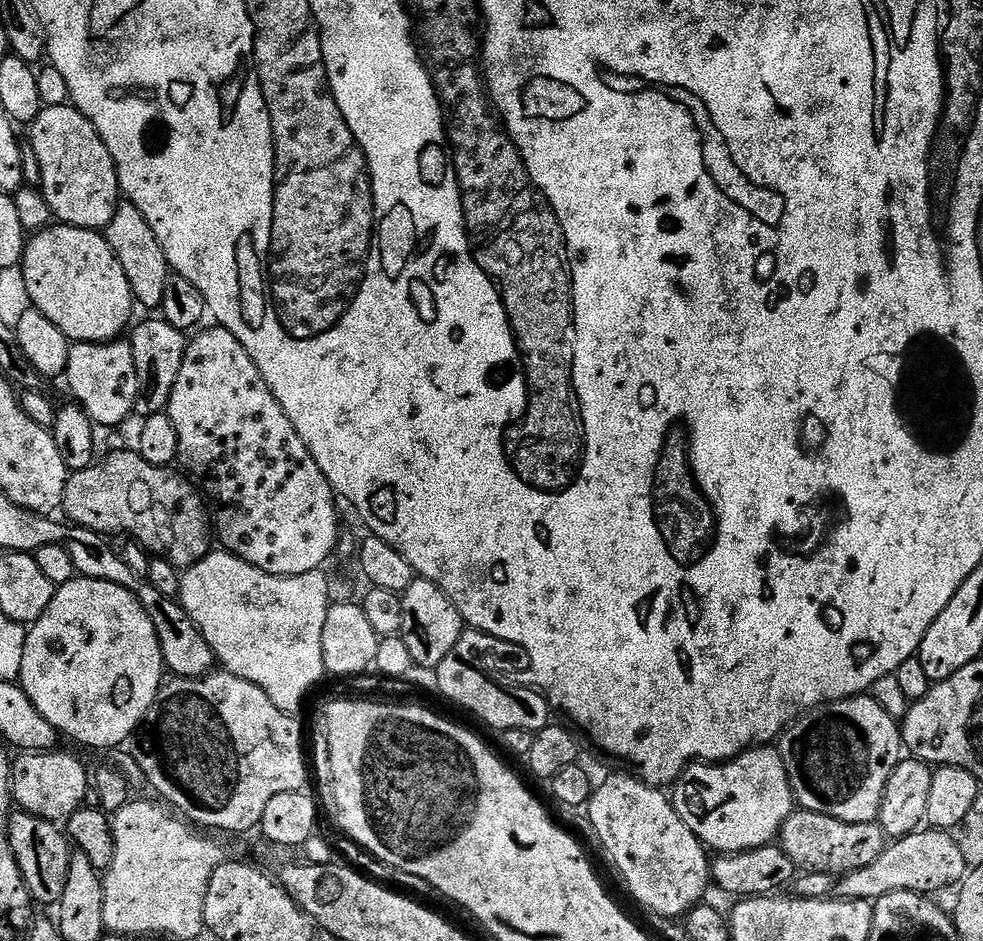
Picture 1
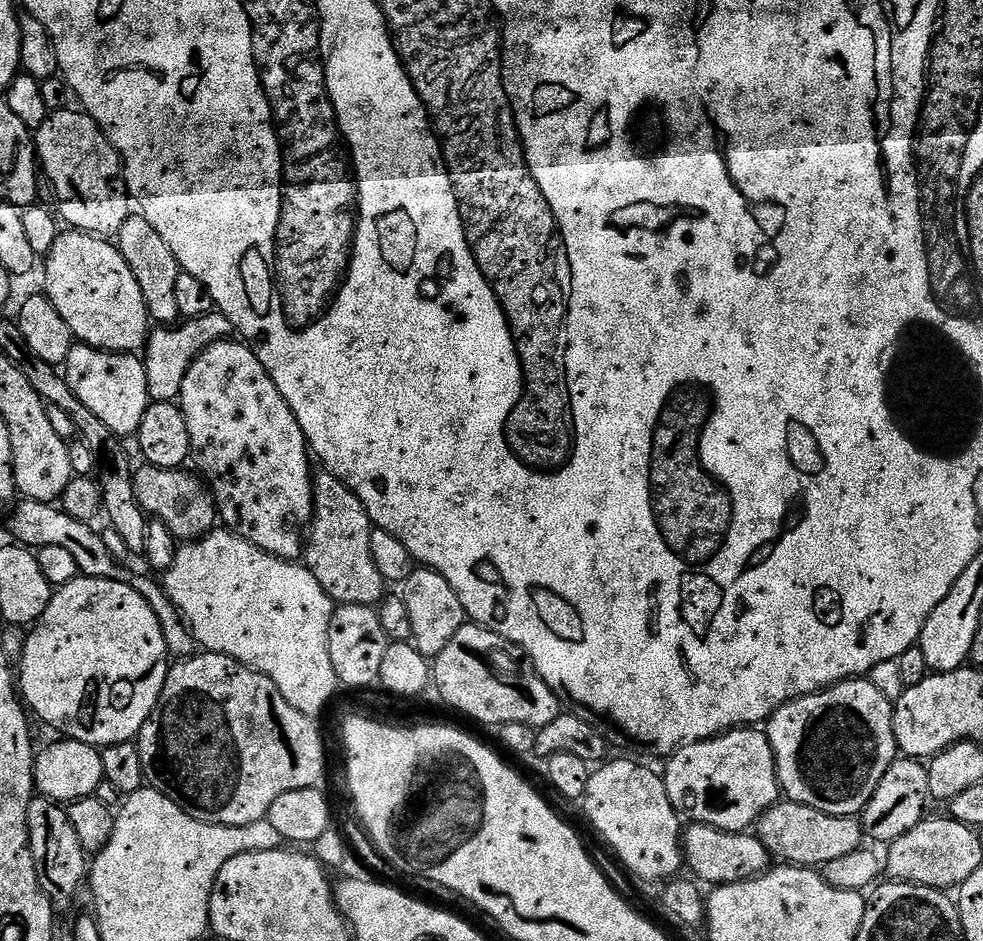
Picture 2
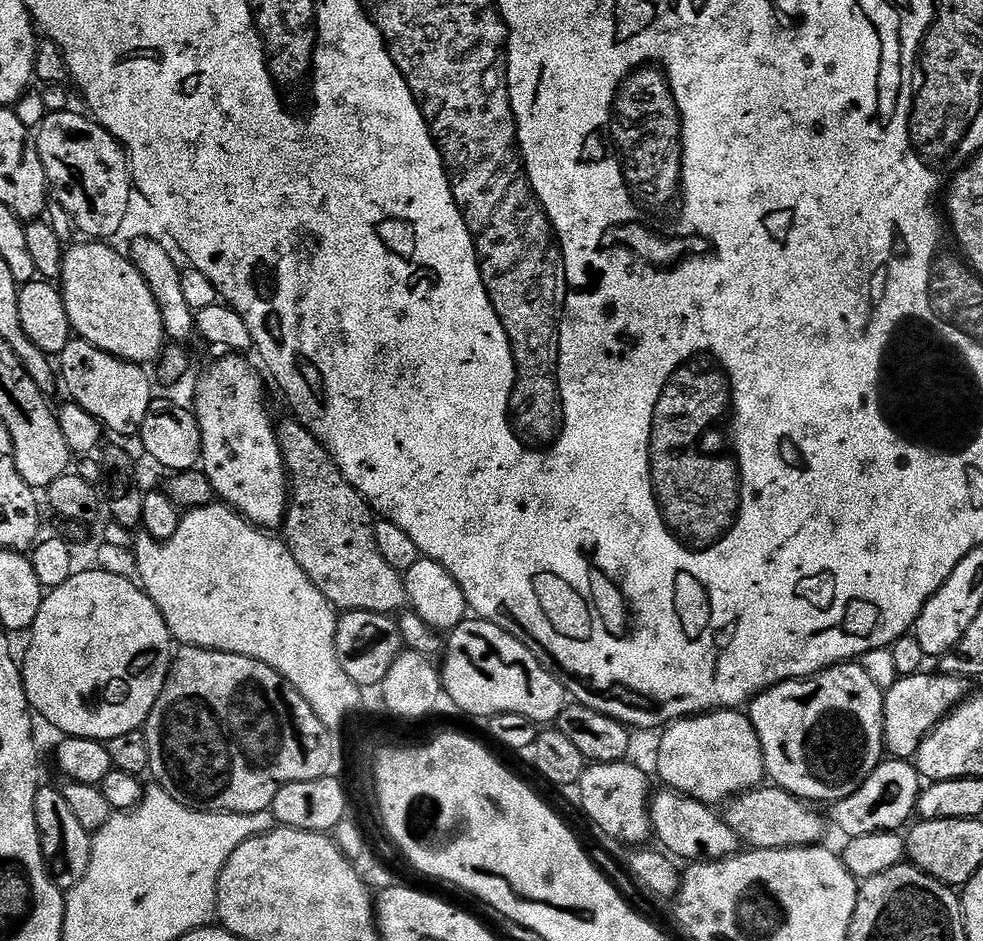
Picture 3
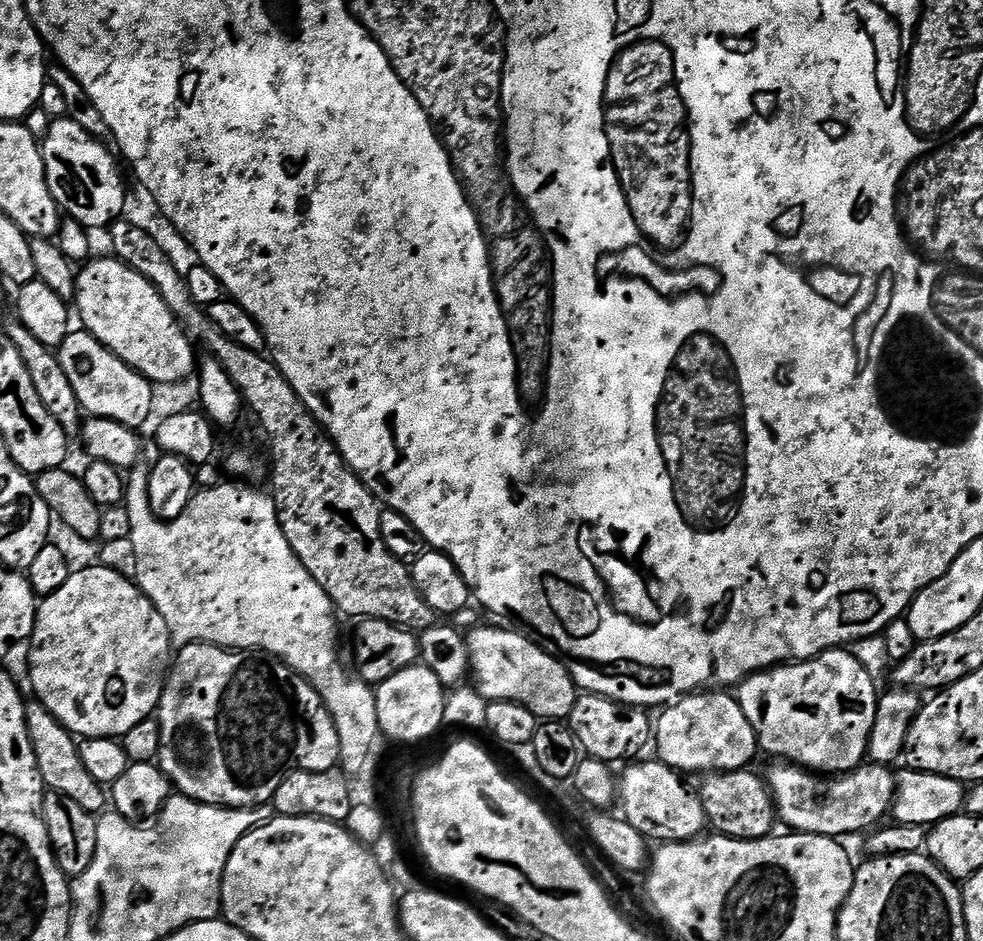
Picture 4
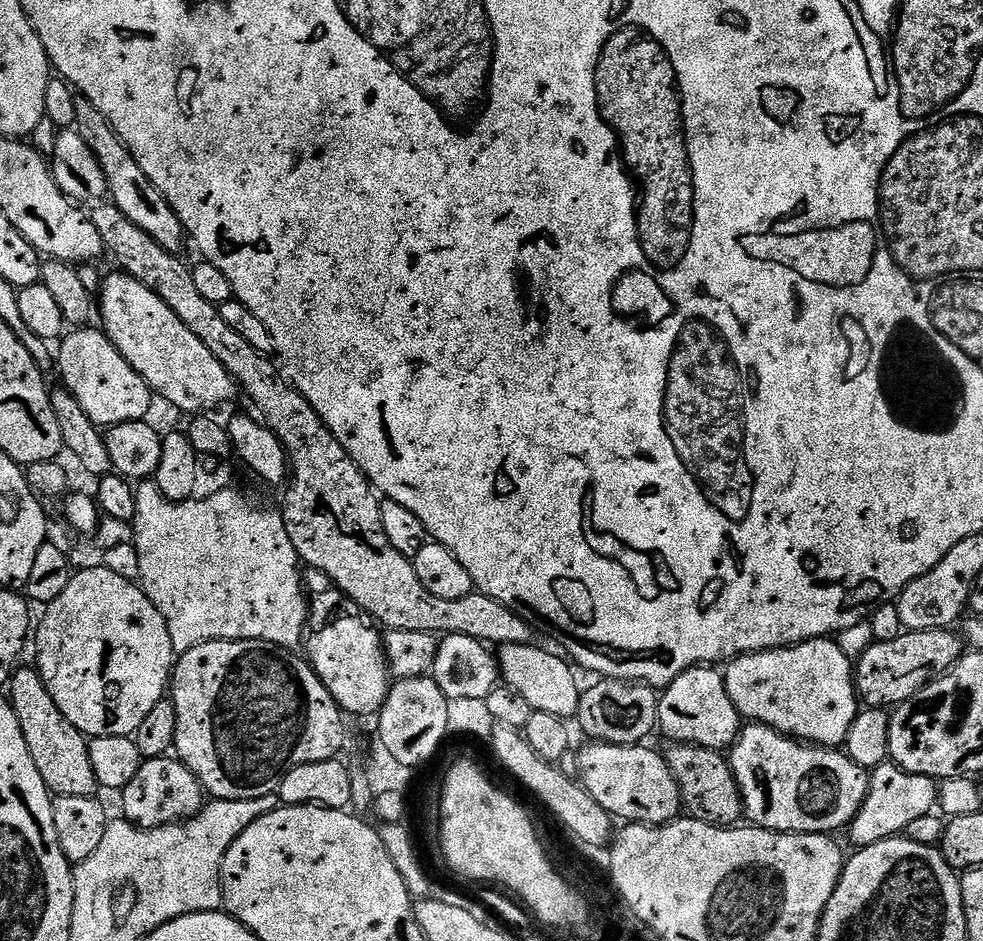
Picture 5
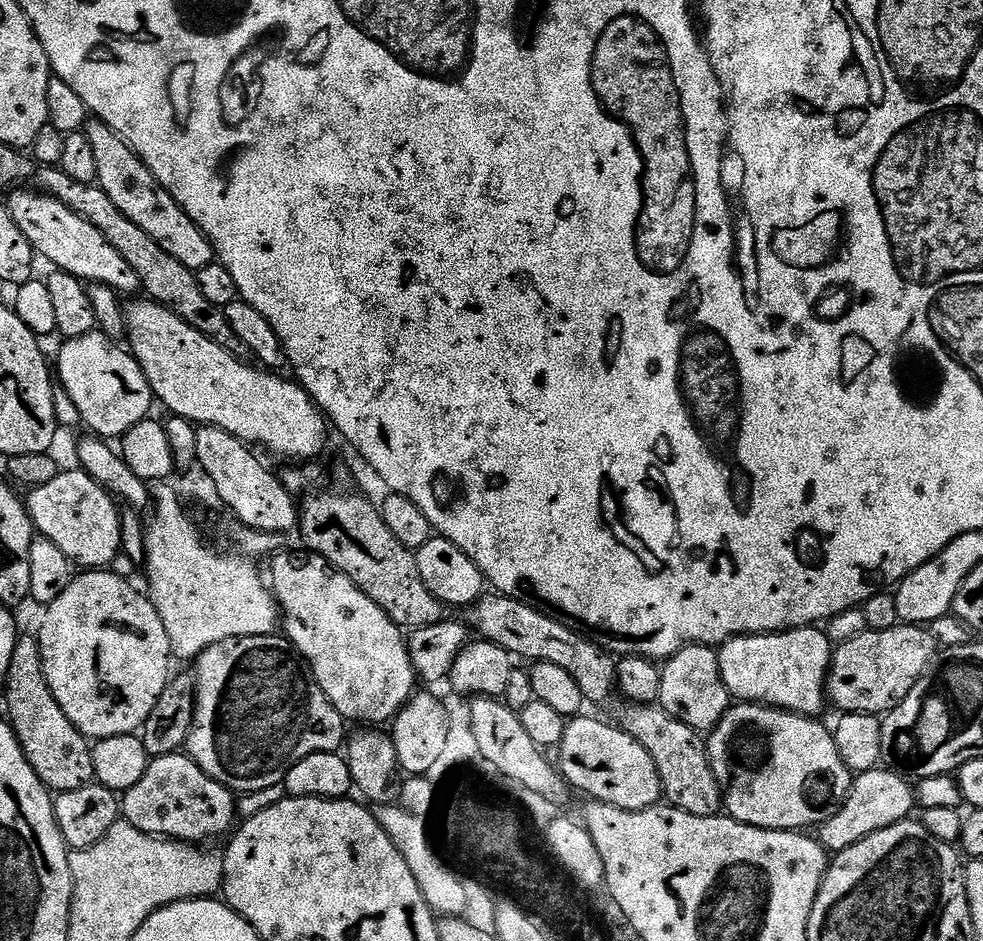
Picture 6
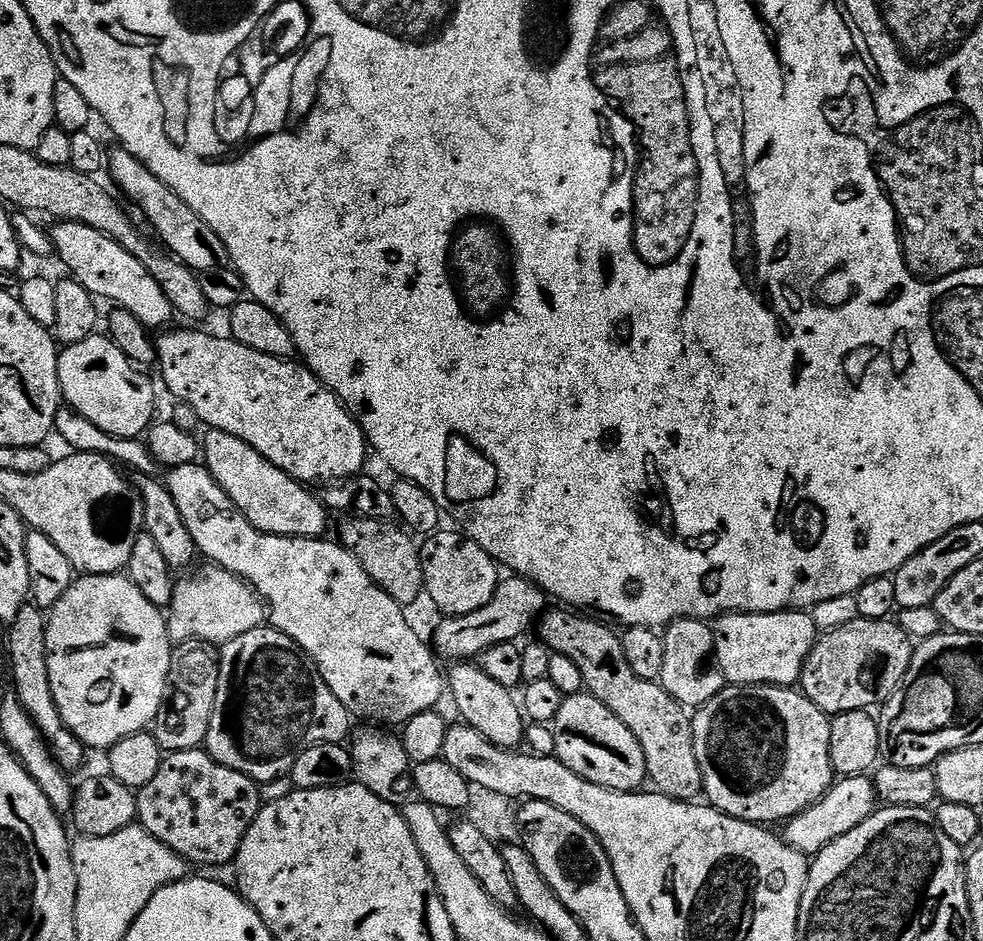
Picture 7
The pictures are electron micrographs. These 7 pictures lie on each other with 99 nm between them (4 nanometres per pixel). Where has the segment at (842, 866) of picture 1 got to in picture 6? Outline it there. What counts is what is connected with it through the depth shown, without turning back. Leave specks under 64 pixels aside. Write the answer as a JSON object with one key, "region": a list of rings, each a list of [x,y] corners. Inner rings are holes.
{"region":[[[642,704],[624,706],[618,724],[643,746],[650,758],[654,758],[664,796],[671,807],[681,808],[686,814],[721,815],[724,794],[718,786],[718,778],[714,778],[714,770],[708,761],[708,746],[701,733],[686,726],[686,722],[678,722],[678,718],[671,716],[664,708]]]}

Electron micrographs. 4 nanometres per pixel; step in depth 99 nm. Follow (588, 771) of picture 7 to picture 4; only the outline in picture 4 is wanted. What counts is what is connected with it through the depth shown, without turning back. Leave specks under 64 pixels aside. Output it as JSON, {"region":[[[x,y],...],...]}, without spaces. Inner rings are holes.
{"region":[[[658,758],[651,759],[629,763],[632,765],[625,770],[624,777],[619,777],[618,800],[624,819],[650,842],[680,843],[699,839],[708,826],[699,795],[684,785],[685,777],[675,768],[666,766]]]}

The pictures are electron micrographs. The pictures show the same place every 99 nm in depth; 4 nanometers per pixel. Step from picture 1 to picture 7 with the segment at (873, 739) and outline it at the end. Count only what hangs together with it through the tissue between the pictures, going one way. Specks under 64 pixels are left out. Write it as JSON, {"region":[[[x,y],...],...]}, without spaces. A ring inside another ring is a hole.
{"region":[[[804,610],[791,612],[730,612],[715,621],[714,635],[716,651],[715,667],[720,669],[725,681],[732,686],[796,686],[804,673],[804,663],[808,660],[812,647],[816,645],[818,633],[811,615]]]}

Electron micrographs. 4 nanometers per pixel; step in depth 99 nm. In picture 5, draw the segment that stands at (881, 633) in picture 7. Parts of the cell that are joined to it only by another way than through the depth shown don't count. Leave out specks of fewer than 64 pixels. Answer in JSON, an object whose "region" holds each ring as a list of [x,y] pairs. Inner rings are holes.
{"region":[[[935,628],[925,632],[905,631],[890,642],[872,644],[854,664],[854,683],[859,699],[870,708],[905,704],[938,676],[949,672],[965,655],[966,644],[955,631]]]}

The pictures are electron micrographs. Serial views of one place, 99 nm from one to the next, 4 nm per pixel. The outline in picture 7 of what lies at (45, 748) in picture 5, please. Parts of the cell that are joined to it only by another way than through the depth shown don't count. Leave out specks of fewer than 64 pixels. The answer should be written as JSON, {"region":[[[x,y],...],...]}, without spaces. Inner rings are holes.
{"region":[[[29,602],[24,605],[22,610],[18,610],[18,618],[14,618],[14,622],[7,625],[6,628],[6,632],[8,632],[8,668],[12,671],[12,688],[16,691],[13,692],[14,699],[22,705],[28,717],[36,724],[56,765],[65,773],[74,774],[84,764],[86,749],[84,743],[64,725],[64,719],[50,690],[50,670],[46,654],[47,629],[45,613],[35,604]]]}

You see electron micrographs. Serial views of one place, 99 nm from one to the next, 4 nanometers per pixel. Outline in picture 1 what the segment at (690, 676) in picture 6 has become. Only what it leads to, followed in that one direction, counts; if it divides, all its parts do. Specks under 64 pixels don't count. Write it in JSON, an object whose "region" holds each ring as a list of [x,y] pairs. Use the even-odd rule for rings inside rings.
{"region":[[[776,746],[749,748],[733,760],[693,762],[684,769],[670,792],[670,799],[679,818],[690,828],[704,847],[713,853],[734,853],[766,847],[779,837],[780,828],[794,811],[794,797],[784,759]]]}

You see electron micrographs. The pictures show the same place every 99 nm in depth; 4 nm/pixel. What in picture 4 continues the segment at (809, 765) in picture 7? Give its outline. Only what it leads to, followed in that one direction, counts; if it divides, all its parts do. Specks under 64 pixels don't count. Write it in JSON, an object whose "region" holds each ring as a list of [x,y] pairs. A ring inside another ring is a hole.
{"region":[[[776,762],[766,775],[766,787],[772,794],[772,803],[776,805],[776,814],[781,821],[789,824],[789,829],[798,832],[809,832],[819,836],[845,838],[855,832],[867,833],[881,823],[883,816],[892,811],[896,800],[896,776],[891,767],[882,764],[865,763],[852,772],[843,773],[835,778],[821,778],[817,773],[807,771],[787,762]]]}

